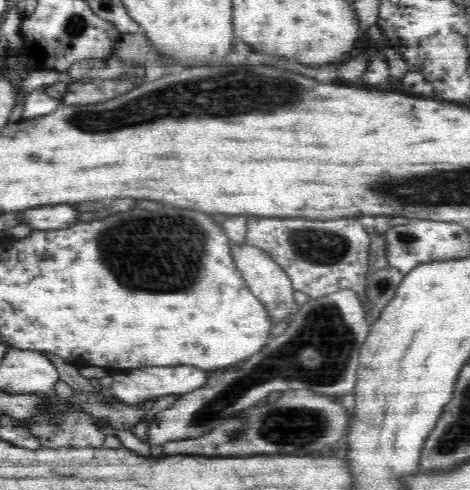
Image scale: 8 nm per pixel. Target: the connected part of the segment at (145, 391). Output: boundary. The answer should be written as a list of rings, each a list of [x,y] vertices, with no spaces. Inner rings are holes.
[[[154,366],[148,370],[126,370],[114,374],[112,392],[120,402],[138,404],[140,400],[184,394],[204,386],[206,372],[196,366]]]

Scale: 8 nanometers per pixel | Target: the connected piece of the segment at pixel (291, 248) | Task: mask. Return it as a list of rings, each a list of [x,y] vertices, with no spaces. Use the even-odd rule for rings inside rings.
[[[251,215],[246,216],[246,222],[246,245],[256,246],[272,257],[284,269],[295,291],[300,290],[300,292],[308,294],[310,299],[318,299],[342,289],[355,290],[367,312],[369,302],[367,302],[365,295],[365,286],[369,267],[370,244],[372,244],[371,231],[365,228],[356,217],[321,221],[306,217],[278,218]]]

